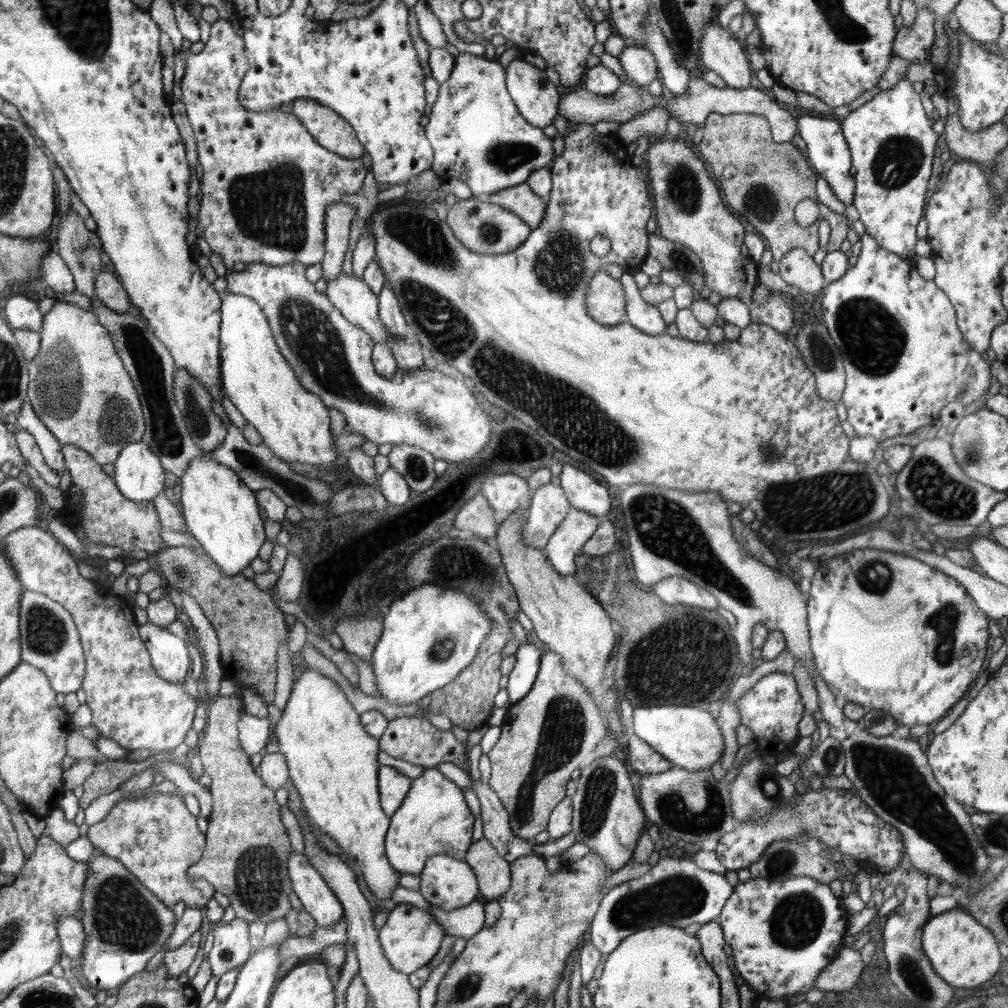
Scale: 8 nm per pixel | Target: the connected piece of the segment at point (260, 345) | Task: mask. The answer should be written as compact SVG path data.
M224 293L220 297L220 304L219 358L225 394L246 419L246 423L256 428L262 438L262 443L278 458L282 458L287 463L312 464L318 470L329 472L323 478L329 479L332 483L337 479L337 471L330 471L330 468L339 454L334 436L330 431L329 408L324 405L318 394L311 393L300 384L296 373L292 371L284 356L279 352L265 314L250 298Z

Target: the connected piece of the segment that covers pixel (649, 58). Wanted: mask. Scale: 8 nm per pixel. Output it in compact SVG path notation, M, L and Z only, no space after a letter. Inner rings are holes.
M629 43L618 59L632 82L643 87L658 78L659 69L653 54L644 46Z

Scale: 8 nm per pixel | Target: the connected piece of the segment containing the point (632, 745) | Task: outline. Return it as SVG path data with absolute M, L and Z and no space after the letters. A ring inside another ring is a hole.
M635 734L628 737L628 753L630 764L638 774L660 774L673 767L670 761L656 752Z

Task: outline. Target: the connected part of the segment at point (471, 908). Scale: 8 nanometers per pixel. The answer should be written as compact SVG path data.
M474 900L471 904L450 911L437 910L430 906L431 915L442 926L444 934L470 940L479 930L484 928L484 904Z

